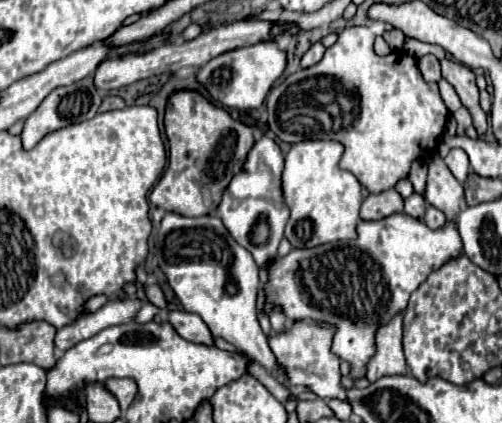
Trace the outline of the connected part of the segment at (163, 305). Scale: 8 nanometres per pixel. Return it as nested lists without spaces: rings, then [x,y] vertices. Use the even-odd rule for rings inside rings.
[[[143,285],[143,291],[147,295],[147,299],[160,309],[167,309],[167,301],[165,296],[158,285]]]

